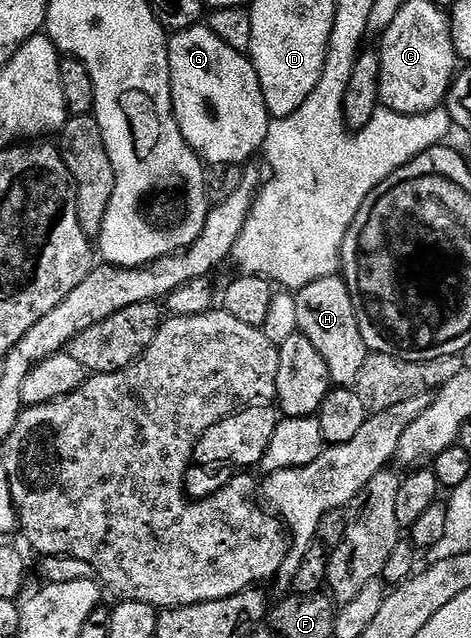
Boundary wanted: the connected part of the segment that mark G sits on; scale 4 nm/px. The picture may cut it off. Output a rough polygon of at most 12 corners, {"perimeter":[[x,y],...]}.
{"perimeter":[[202,23],[167,49],[171,108],[208,165],[269,123],[257,70]]}

